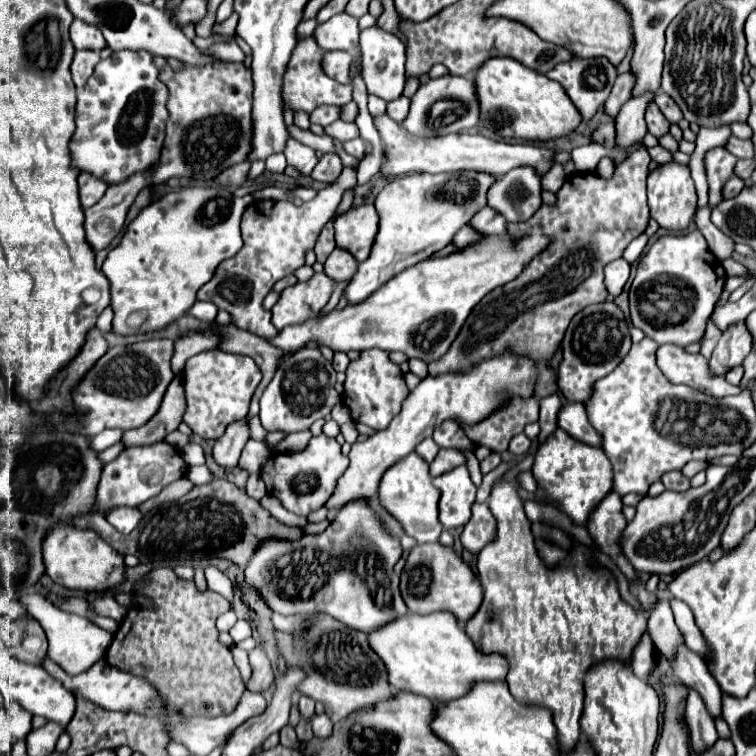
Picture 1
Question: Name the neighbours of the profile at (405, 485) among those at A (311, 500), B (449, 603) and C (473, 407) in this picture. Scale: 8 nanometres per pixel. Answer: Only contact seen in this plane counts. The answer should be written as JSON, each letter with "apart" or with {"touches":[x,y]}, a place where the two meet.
{"A":"apart","B":{"touches":[428,542]},"C":{"touches":[389,467]}}

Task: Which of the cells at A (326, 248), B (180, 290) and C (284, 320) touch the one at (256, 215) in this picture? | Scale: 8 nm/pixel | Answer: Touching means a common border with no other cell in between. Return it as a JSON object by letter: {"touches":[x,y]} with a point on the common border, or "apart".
{"A":{"touches":[322,228]},"B":{"touches":[229,257]},"C":{"touches":[272,322]}}

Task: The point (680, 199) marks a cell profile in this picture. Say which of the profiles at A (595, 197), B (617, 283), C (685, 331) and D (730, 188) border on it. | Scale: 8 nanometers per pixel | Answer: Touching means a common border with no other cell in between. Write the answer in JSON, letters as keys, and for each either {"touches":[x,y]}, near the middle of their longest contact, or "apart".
{"A":{"touches":[647,195]},"B":"apart","C":{"touches":[678,232]},"D":"apart"}

